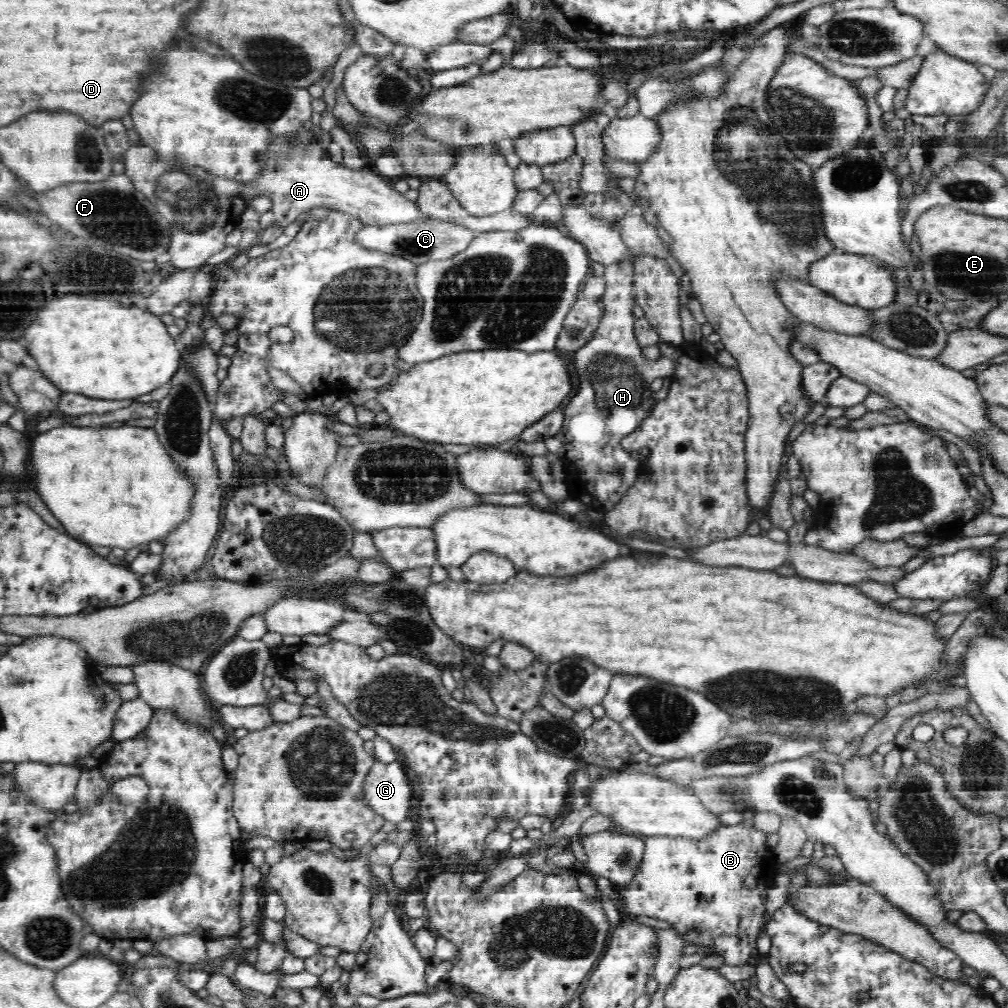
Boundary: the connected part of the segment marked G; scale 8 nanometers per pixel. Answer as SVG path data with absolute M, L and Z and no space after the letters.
M376 760L362 780L362 803L370 808L379 819L391 823L400 823L409 818L410 800L413 792L410 792L410 784L406 783L406 773L398 762L384 763Z

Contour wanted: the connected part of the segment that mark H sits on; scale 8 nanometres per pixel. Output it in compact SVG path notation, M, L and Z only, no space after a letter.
M622 264L621 267L606 268L603 276L604 314L593 338L583 347L578 349L574 357L574 372L578 378L578 388L572 390L572 398L564 404L565 419L562 428L555 436L565 444L564 472L566 478L563 482L568 488L568 497L579 500L588 508L596 509L604 514L610 512L632 488L641 477L642 466L636 461L630 451L627 451L621 442L626 435L632 434L640 425L653 414L657 406L656 392L652 390L652 382L658 377L671 377L678 368L679 362L675 356L660 354L656 360L648 360L642 354L642 345L635 334L634 315L635 300L632 297L633 264Z

